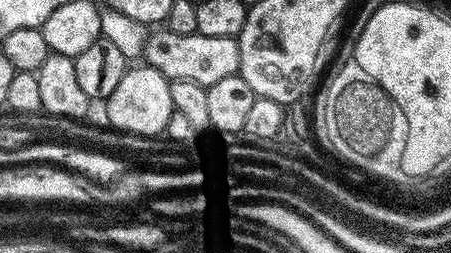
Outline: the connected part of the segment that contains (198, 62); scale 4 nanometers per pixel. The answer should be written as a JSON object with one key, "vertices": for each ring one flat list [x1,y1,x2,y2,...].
{"vertices":[[166,27,155,32,148,36,142,56,146,64,161,71,161,75,165,75,170,82,189,79,193,83,208,86,217,83,217,79,234,77,239,72,239,42,234,37,213,39,200,33,177,35]]}

